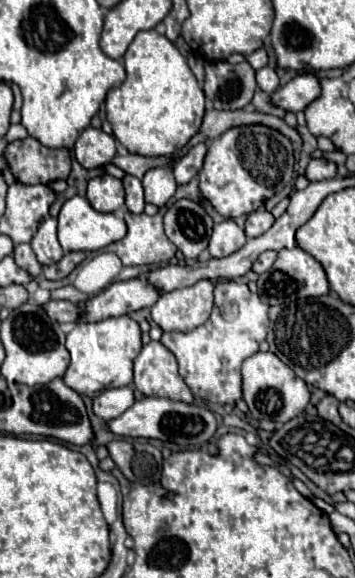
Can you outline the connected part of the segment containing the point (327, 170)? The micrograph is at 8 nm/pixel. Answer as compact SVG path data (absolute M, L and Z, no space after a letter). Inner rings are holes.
M314 158L310 160L308 168L306 168L306 178L310 182L320 182L320 180L328 180L328 178L334 178L338 172L336 172L336 164L326 160L326 158Z

